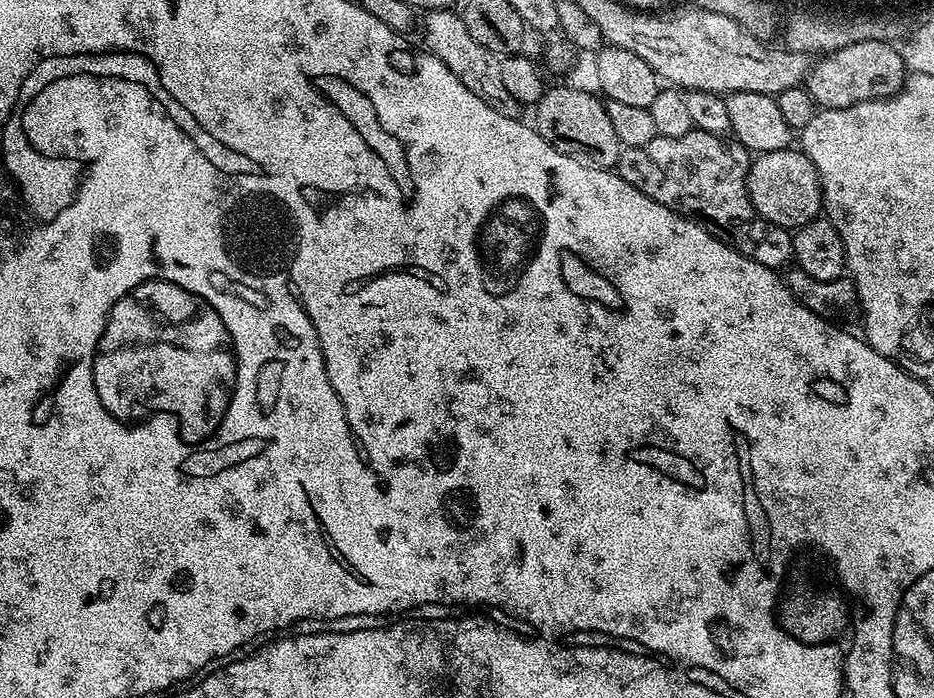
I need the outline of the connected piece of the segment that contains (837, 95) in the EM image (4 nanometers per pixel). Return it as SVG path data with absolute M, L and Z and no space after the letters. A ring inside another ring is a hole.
M860 41L825 55L811 67L806 77L806 87L813 103L819 108L836 109L862 98L874 100L879 95L892 92L900 76L908 76L908 71L898 52L890 42Z

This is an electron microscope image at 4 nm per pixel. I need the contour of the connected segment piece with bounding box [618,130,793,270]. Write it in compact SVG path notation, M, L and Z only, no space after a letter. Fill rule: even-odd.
M693 130L682 138L655 136L645 148L624 148L618 174L654 202L662 202L662 206L700 224L723 244L734 245L743 256L751 256L767 268L784 270L793 263L792 232L757 218L748 197L749 163L748 149L736 139ZM736 228L748 228L749 241L736 241Z

